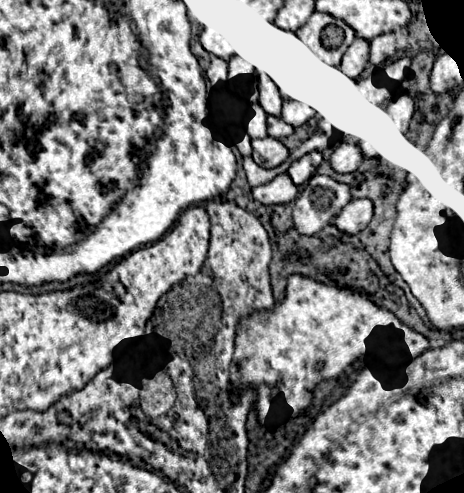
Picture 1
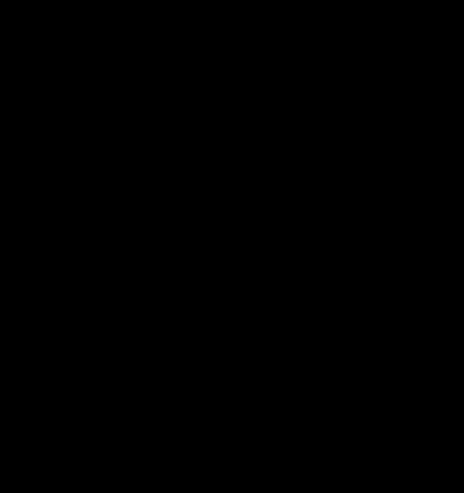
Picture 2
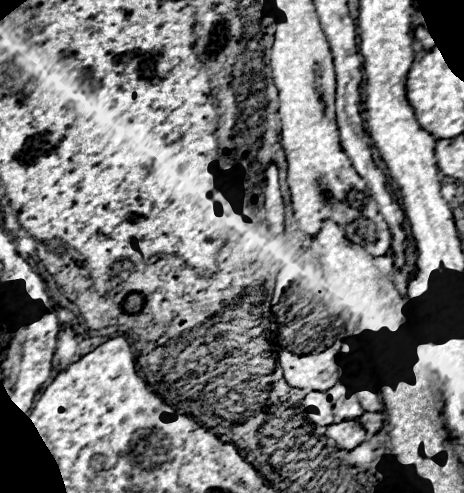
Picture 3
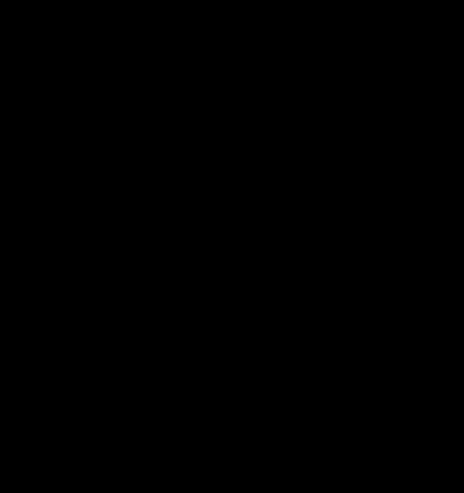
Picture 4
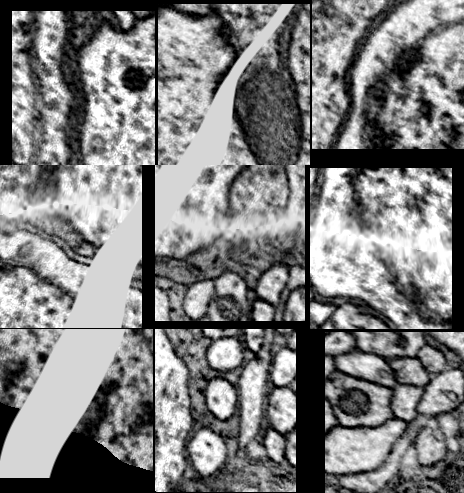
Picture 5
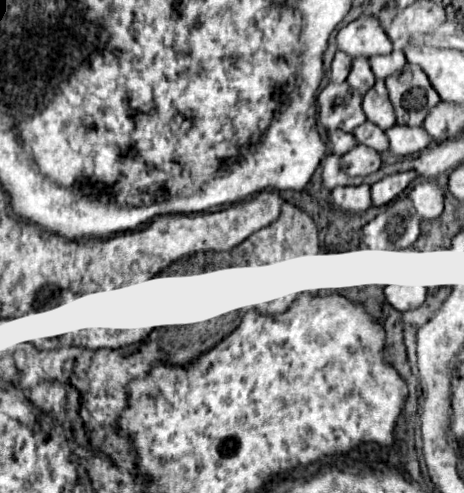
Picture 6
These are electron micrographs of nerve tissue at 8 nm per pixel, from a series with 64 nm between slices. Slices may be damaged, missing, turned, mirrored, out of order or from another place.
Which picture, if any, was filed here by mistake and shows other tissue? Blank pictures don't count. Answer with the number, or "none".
3

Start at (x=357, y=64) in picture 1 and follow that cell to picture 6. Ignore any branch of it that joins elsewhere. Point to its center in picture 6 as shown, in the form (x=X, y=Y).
(x=447, y=119)

